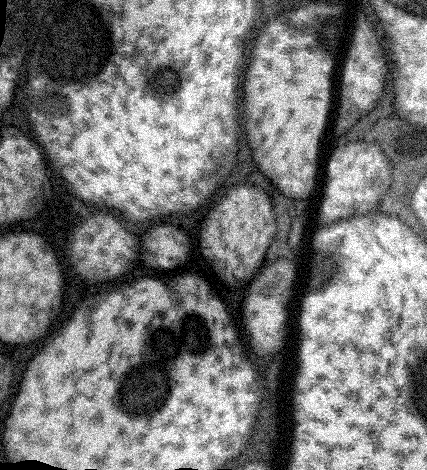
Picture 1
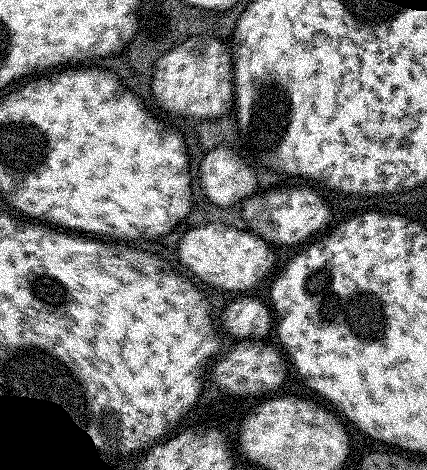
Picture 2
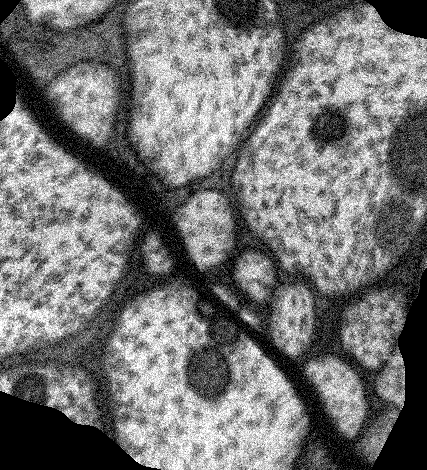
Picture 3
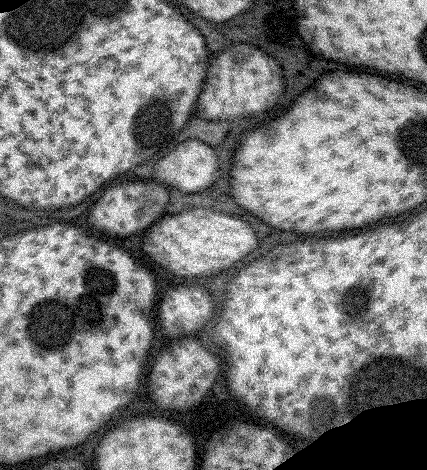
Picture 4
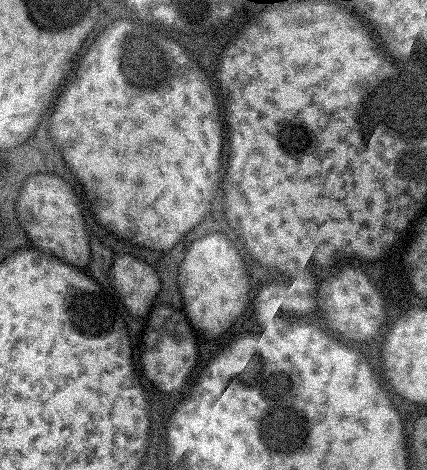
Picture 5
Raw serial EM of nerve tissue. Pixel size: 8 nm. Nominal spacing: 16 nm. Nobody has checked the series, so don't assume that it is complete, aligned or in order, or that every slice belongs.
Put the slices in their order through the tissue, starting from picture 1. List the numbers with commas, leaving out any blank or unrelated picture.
1, 4, 2, 5, 3

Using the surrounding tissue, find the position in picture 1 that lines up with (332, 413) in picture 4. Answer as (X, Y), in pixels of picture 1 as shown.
(54, 95)

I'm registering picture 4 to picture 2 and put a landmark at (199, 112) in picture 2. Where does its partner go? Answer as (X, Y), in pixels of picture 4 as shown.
(229, 113)

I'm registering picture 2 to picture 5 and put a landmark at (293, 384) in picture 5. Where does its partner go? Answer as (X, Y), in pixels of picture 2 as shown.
(327, 322)

